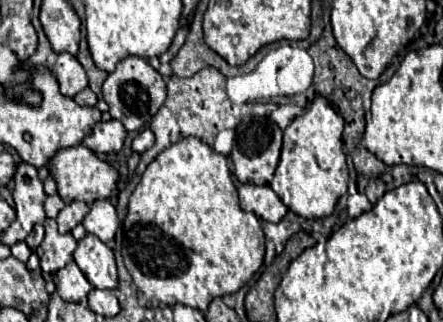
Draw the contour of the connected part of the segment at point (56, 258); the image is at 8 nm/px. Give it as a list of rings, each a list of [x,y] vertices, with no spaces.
[[[45,219],[45,239],[35,251],[41,261],[43,273],[57,273],[59,269],[63,269],[73,259],[75,247],[77,241],[71,233],[61,235],[57,231],[55,219]]]

